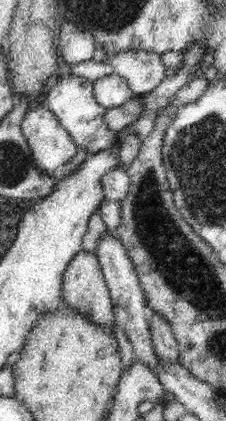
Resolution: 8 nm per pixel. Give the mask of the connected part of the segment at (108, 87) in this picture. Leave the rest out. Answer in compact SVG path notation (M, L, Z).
M116 75L104 76L94 81L93 90L96 102L106 110L119 108L128 100L135 98L128 83Z

